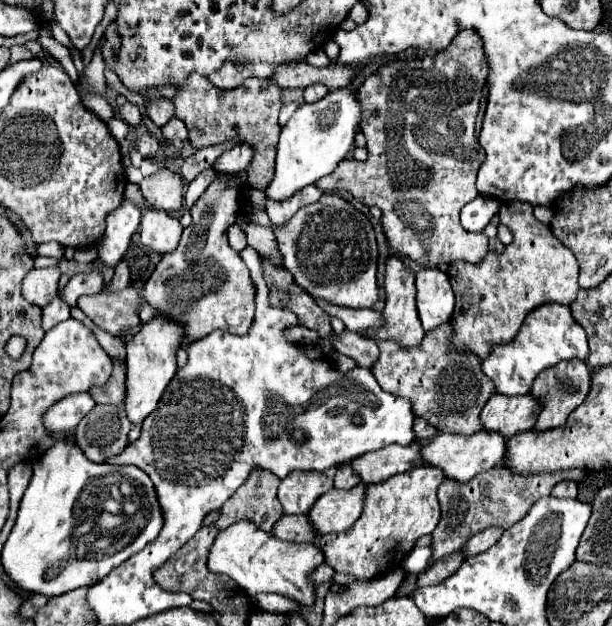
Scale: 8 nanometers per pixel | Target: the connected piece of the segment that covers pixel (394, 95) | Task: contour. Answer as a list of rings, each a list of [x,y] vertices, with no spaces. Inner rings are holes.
[[[462,31],[448,49],[434,57],[386,63],[376,73],[368,75],[358,89],[364,107],[362,133],[366,137],[368,159],[340,161],[332,175],[316,181],[316,187],[326,193],[332,189],[344,189],[350,191],[356,199],[362,195],[360,203],[366,203],[368,207],[380,207],[386,241],[400,257],[408,257],[424,267],[452,265],[456,261],[480,263],[480,259],[484,259],[488,253],[488,239],[482,233],[464,231],[458,215],[460,209],[478,195],[476,175],[480,163],[484,161],[484,149],[478,143],[474,121],[486,77],[488,65],[484,59],[482,41],[474,31]],[[438,137],[448,143],[448,151],[438,151]],[[422,165],[428,167],[428,175],[422,175]]]

